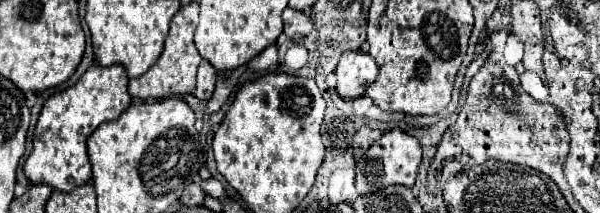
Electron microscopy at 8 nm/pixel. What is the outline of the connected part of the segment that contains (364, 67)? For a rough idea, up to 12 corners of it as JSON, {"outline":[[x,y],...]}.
{"outline":[[343,52],[335,74],[341,98],[359,98],[377,78],[365,52]]}

